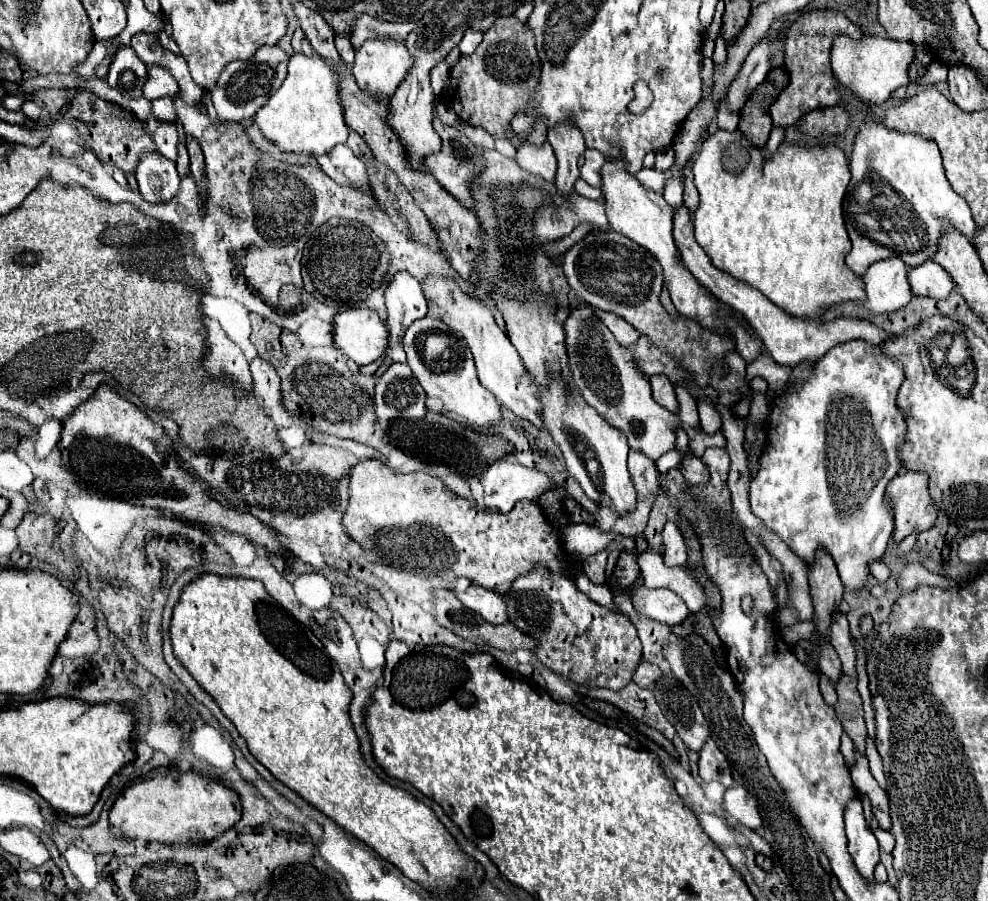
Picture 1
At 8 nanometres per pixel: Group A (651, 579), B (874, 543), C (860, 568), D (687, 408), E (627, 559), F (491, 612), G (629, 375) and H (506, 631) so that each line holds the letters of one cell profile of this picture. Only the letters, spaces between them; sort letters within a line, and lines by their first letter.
A
B C
D
E
F
G
H

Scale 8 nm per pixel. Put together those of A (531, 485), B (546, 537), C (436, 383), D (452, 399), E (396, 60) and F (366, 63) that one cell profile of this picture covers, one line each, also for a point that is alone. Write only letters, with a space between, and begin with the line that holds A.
A
B
C D
E F

